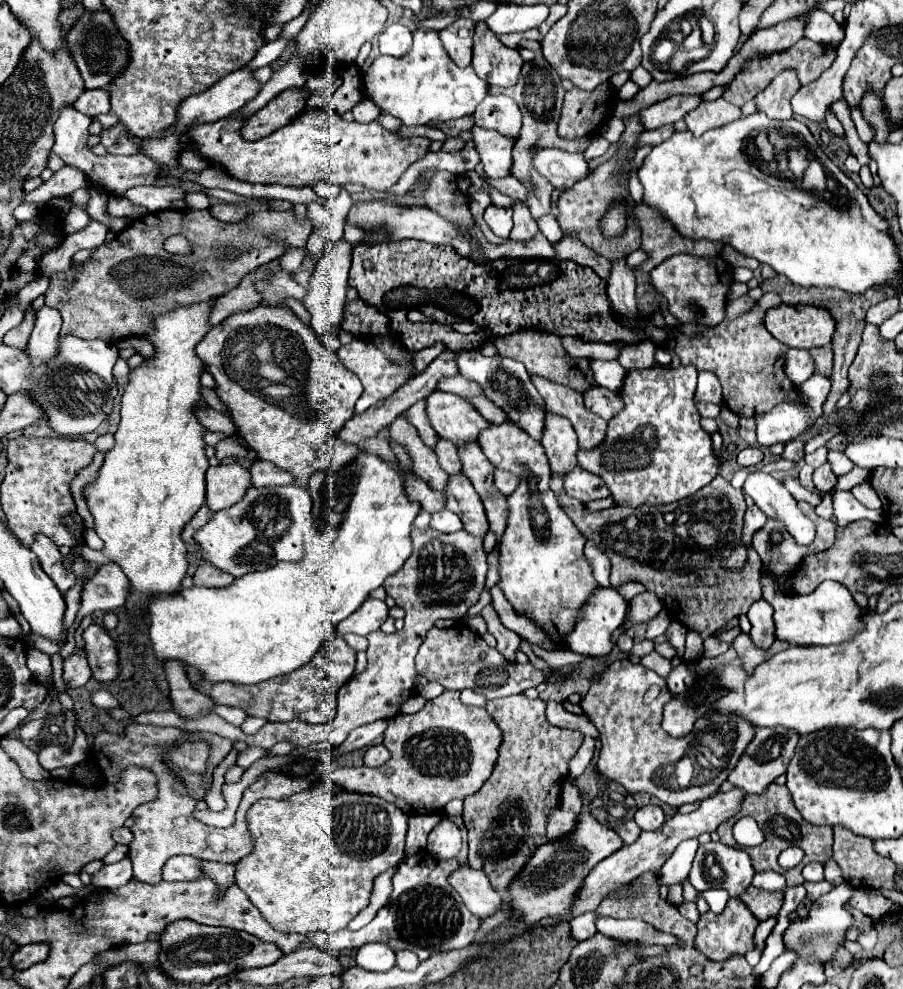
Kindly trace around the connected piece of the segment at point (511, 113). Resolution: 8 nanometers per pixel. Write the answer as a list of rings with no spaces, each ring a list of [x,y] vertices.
[[[485,96],[485,100],[475,110],[475,124],[497,130],[503,136],[513,140],[519,138],[521,132],[521,110],[507,96]]]

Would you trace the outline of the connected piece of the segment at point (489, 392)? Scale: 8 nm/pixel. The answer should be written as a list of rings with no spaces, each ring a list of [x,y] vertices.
[[[463,350],[457,354],[457,364],[459,364],[461,376],[481,384],[485,390],[485,396],[493,404],[503,408],[511,416],[511,420],[519,428],[523,428],[529,436],[533,436],[535,440],[541,440],[541,428],[543,428],[543,418],[545,418],[545,402],[541,400],[539,392],[533,388],[533,382],[529,380],[529,372],[525,370],[525,366],[521,362],[511,360],[511,358],[503,358],[503,356],[487,358],[479,350]]]

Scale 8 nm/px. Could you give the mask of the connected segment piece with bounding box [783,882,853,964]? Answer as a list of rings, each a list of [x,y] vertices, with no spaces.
[[[841,884],[837,888],[833,888],[829,894],[821,896],[819,900],[813,902],[807,918],[801,918],[801,916],[795,916],[791,922],[789,922],[789,928],[785,930],[783,934],[783,944],[785,944],[785,950],[793,950],[799,958],[809,958],[809,956],[815,956],[819,958],[823,964],[829,962],[835,952],[839,950],[839,946],[845,944],[845,934],[849,930],[849,926],[853,924],[853,916],[849,914],[849,910],[845,908],[845,902],[849,900],[853,888],[849,884]]]

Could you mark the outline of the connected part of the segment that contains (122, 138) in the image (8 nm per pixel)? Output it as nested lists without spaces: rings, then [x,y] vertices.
[[[121,122],[115,126],[103,128],[101,132],[101,144],[109,154],[137,154],[141,152],[139,138],[135,138]]]

